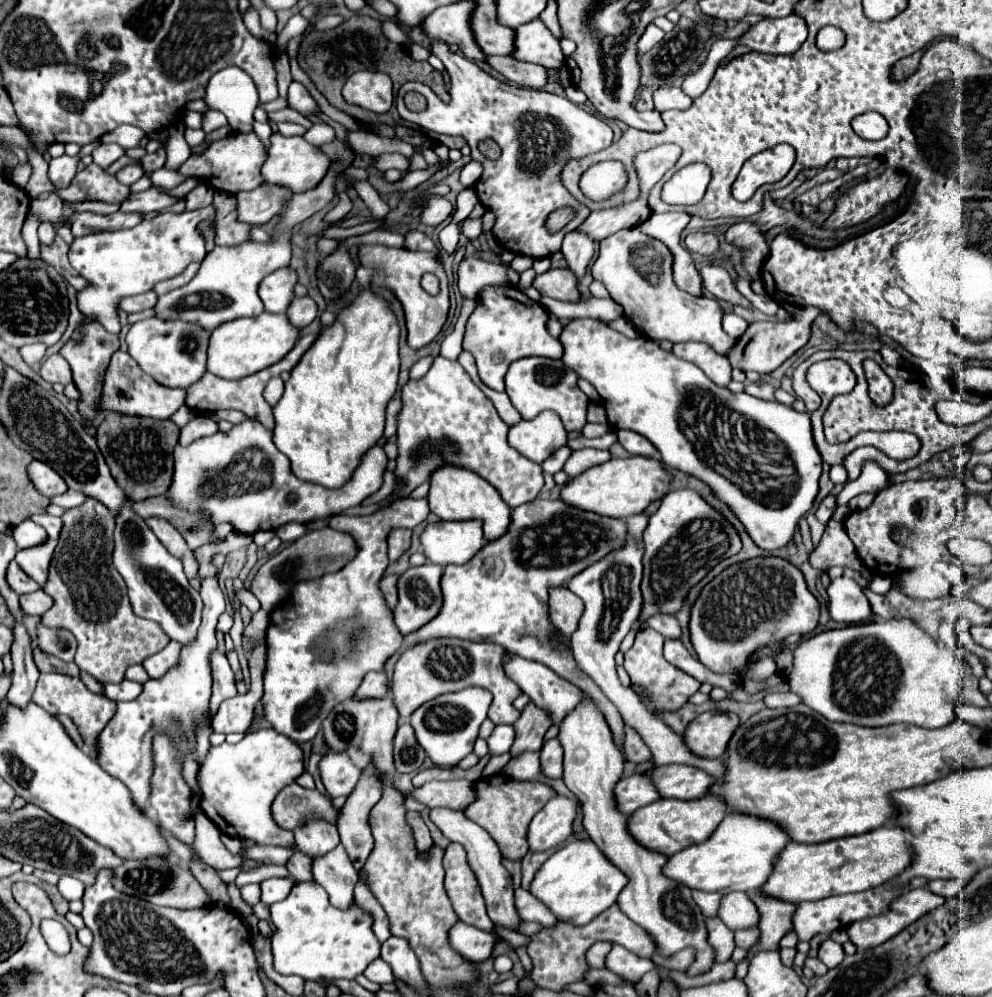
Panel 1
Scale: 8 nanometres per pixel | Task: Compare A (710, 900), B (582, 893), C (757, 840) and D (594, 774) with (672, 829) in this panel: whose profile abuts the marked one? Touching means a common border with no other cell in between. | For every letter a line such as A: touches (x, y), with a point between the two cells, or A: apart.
A: apart
B: apart
C: touches (705, 840)
D: touches (639, 842)

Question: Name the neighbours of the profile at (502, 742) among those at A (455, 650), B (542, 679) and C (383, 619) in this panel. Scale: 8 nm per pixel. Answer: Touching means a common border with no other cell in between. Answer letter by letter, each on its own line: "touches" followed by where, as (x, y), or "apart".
A: touches (504, 723)
B: apart
C: apart

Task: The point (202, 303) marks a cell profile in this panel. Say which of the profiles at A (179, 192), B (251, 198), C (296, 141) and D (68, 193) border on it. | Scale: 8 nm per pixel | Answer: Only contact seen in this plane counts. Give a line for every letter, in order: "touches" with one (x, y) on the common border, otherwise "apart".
A: apart
B: touches (285, 203)
C: touches (313, 187)
D: apart

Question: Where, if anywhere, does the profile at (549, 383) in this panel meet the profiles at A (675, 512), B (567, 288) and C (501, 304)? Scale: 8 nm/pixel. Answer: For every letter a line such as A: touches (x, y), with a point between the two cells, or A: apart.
A: apart
B: apart
C: touches (524, 357)

